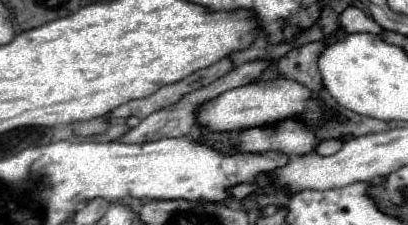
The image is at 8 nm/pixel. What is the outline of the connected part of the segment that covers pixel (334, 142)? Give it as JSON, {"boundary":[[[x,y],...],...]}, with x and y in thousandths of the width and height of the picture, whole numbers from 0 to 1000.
{"boundary":[[[801,618],[801,627],[787,627],[772,671],[787,689],[816,689],[831,662],[836,662],[836,618]]]}

